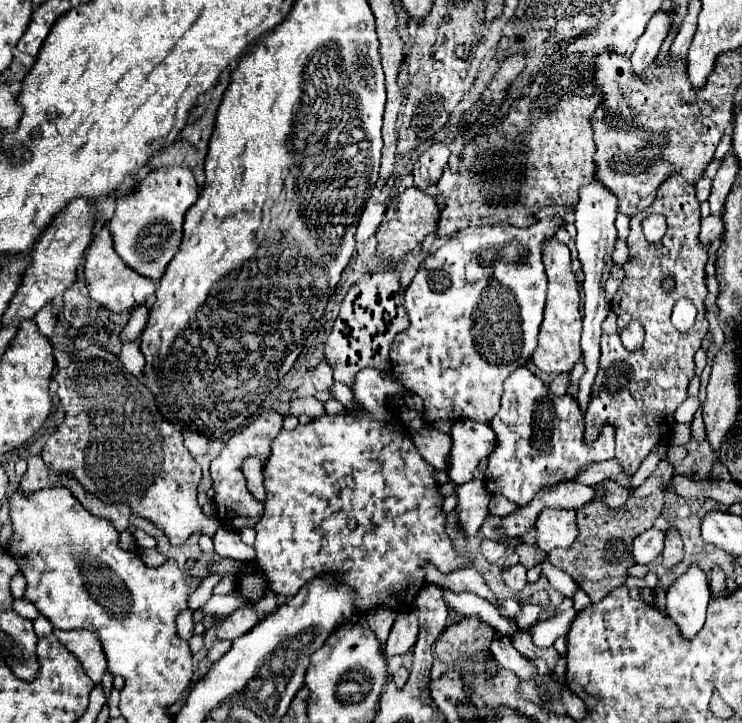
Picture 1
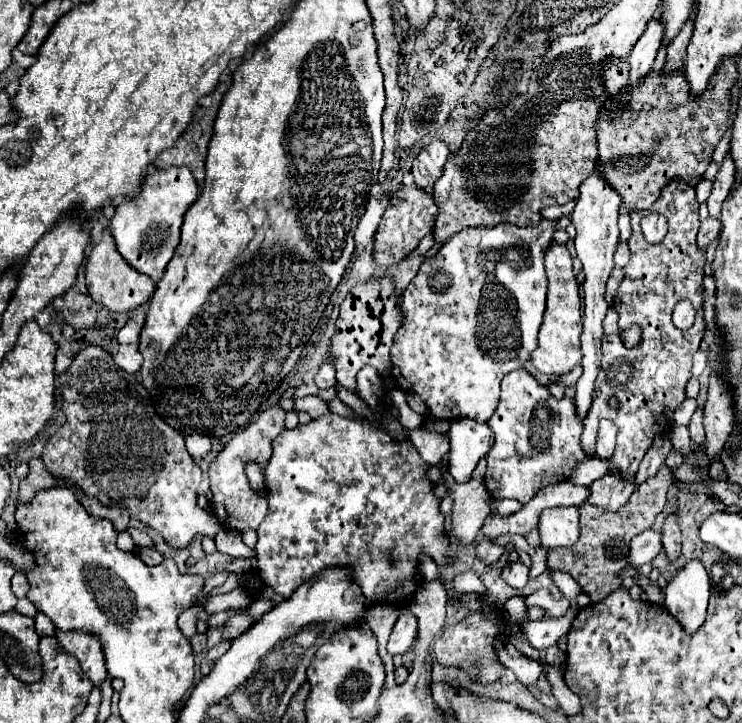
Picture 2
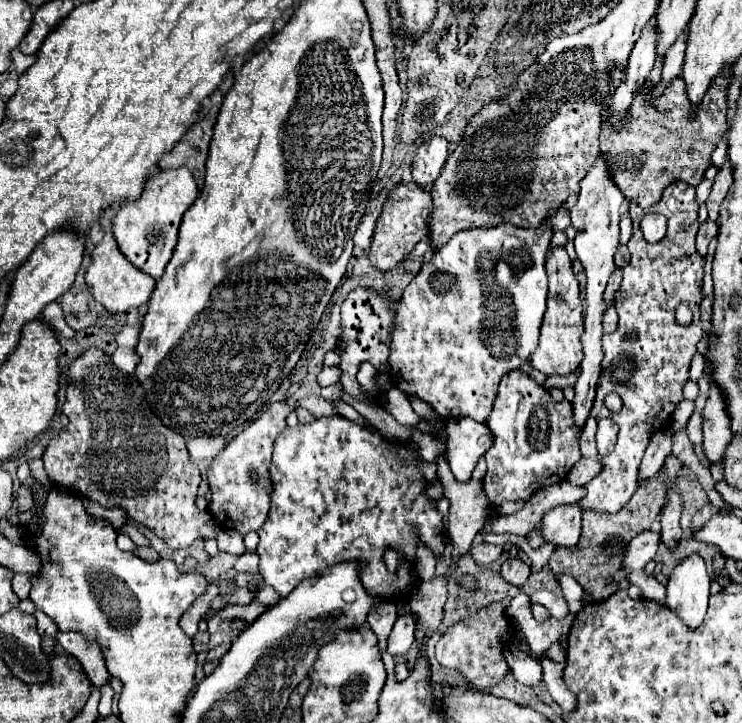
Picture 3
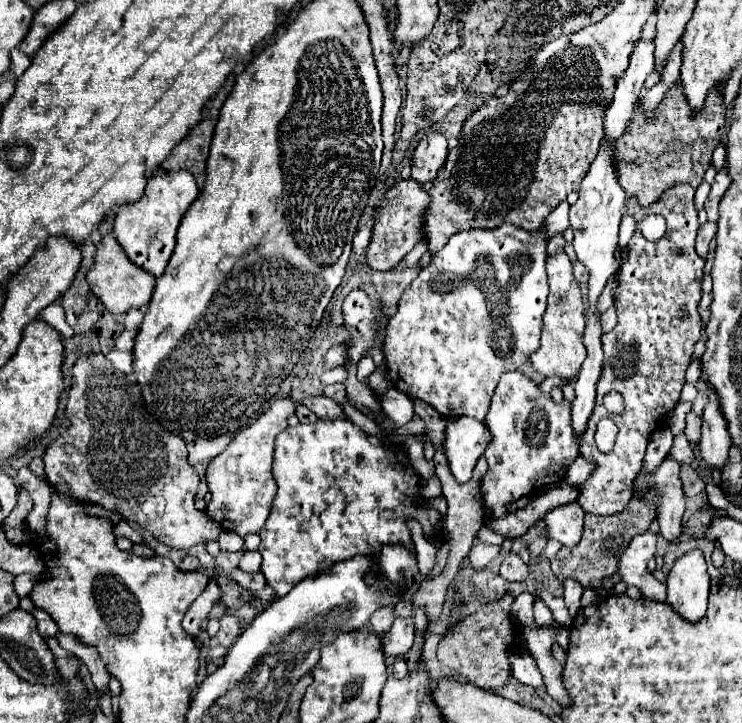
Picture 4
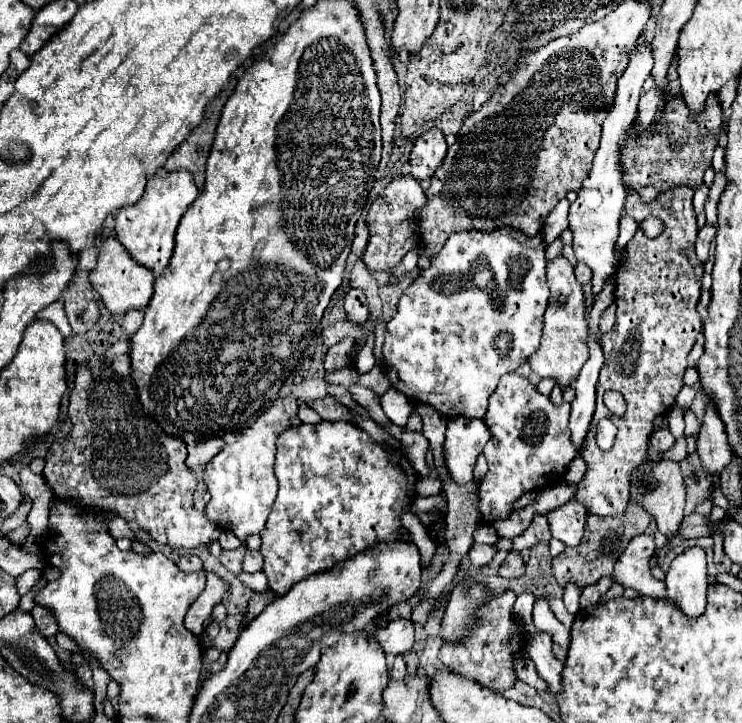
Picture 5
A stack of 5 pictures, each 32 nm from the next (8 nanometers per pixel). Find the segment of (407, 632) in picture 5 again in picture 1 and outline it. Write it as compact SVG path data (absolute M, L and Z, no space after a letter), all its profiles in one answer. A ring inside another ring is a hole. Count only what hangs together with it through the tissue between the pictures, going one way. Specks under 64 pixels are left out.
M400 612L392 624L390 636L386 640L386 654L396 656L396 654L406 654L418 640L420 624L414 612Z

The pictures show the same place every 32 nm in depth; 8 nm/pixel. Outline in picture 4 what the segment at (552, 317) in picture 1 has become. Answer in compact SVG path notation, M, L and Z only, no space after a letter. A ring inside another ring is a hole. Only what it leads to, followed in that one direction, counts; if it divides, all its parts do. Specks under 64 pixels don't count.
M562 248L554 256L548 256L546 272L548 272L548 286L550 286L548 308L544 314L540 348L530 356L530 362L532 362L532 368L544 376L572 378L578 374L578 370L586 358L586 350L582 344L582 336L584 336L584 328L586 328L582 292L580 292L578 280L572 274L572 262Z

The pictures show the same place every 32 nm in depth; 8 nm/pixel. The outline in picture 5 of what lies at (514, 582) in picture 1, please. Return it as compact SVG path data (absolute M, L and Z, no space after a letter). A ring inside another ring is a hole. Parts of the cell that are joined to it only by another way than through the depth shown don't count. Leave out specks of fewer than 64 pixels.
M514 550L508 552L506 560L500 566L500 576L504 576L504 578L524 576L524 560L522 560L522 556L518 552L514 552Z

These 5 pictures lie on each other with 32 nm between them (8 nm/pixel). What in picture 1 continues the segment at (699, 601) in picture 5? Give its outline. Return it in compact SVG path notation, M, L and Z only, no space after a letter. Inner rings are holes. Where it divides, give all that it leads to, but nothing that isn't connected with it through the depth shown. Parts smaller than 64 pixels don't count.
M690 566L688 572L670 586L666 600L666 616L676 622L686 640L692 640L692 636L696 636L704 626L706 606L710 600L704 572L698 566Z

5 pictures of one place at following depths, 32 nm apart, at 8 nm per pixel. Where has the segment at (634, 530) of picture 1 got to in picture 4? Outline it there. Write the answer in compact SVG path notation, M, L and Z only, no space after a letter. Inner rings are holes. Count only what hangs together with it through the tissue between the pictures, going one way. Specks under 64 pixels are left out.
M632 496L632 500L626 504L624 512L618 512L614 516L598 516L598 514L586 514L584 516L584 534L582 540L574 546L574 548L562 548L552 560L552 572L556 574L558 580L564 578L574 578L576 582L580 582L584 588L592 588L600 598L606 598L614 592L614 588L604 590L602 588L602 580L610 578L620 562L620 556L626 548L626 544L636 536L642 534L650 528L652 520L656 518L656 508L652 508L652 504L648 504L646 500L642 500L642 496Z

